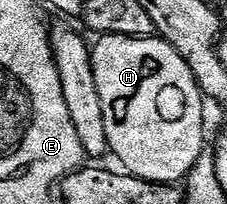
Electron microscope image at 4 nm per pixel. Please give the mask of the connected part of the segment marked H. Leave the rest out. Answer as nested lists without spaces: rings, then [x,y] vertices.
[[[102,35],[91,47],[91,58],[95,69],[95,85],[99,88],[99,102],[103,104],[103,122],[107,125],[107,141],[112,158],[117,158],[122,163],[124,170],[137,179],[148,183],[168,183],[170,185],[180,184],[191,173],[195,161],[199,161],[201,152],[206,150],[205,143],[205,103],[201,93],[201,87],[195,81],[187,61],[179,57],[179,53],[166,39],[150,37],[147,39],[132,39],[122,35]]]

